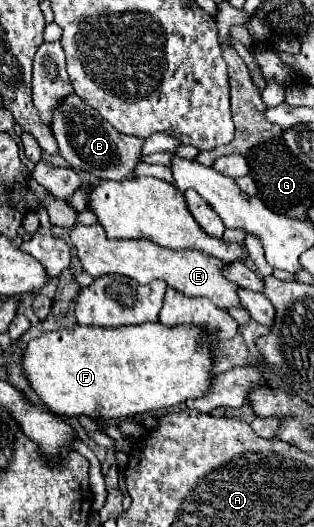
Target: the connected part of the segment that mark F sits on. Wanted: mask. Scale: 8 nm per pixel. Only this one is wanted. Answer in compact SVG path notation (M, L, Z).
M157 323L115 329L75 325L69 329L55 329L43 333L37 339L31 339L21 357L21 369L33 391L57 415L75 419L81 415L91 419L133 417L145 411L167 409L193 397L203 397L209 391L209 381L213 377L211 345L199 345L201 337L205 337L201 329L189 329L187 325L177 329L165 329Z

